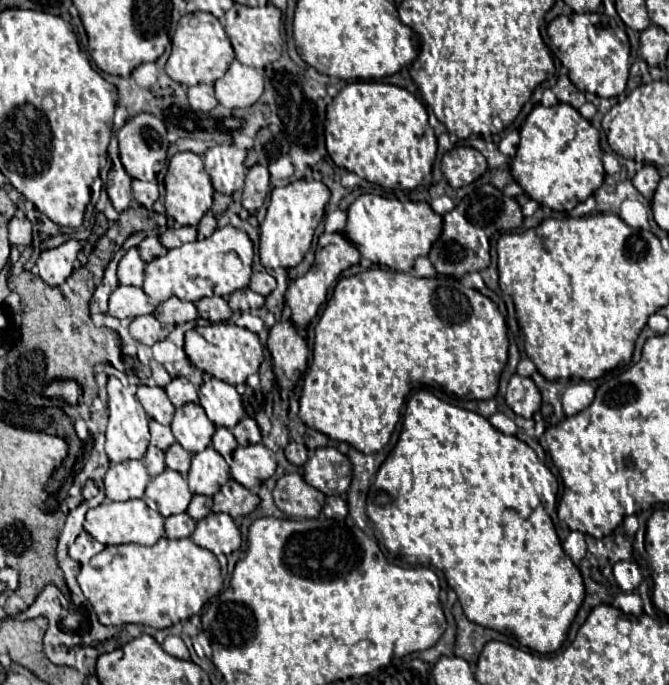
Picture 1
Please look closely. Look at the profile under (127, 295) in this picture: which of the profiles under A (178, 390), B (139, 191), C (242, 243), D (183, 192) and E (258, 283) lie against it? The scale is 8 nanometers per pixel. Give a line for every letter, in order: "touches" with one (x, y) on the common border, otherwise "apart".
A: apart
B: apart
C: touches (149, 295)
D: apart
E: apart

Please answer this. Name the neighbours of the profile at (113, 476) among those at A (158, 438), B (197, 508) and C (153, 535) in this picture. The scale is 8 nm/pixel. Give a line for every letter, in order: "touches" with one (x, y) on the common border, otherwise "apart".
A: apart
B: apart
C: touches (122, 501)

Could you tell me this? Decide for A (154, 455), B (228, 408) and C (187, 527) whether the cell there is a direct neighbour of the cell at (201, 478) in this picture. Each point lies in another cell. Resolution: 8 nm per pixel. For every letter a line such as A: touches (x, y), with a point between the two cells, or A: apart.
A: apart
B: apart
C: apart

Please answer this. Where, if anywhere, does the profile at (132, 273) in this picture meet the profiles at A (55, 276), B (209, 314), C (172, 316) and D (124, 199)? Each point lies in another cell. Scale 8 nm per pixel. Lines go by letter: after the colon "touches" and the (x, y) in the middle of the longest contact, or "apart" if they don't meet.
A: apart
B: apart
C: apart
D: apart

